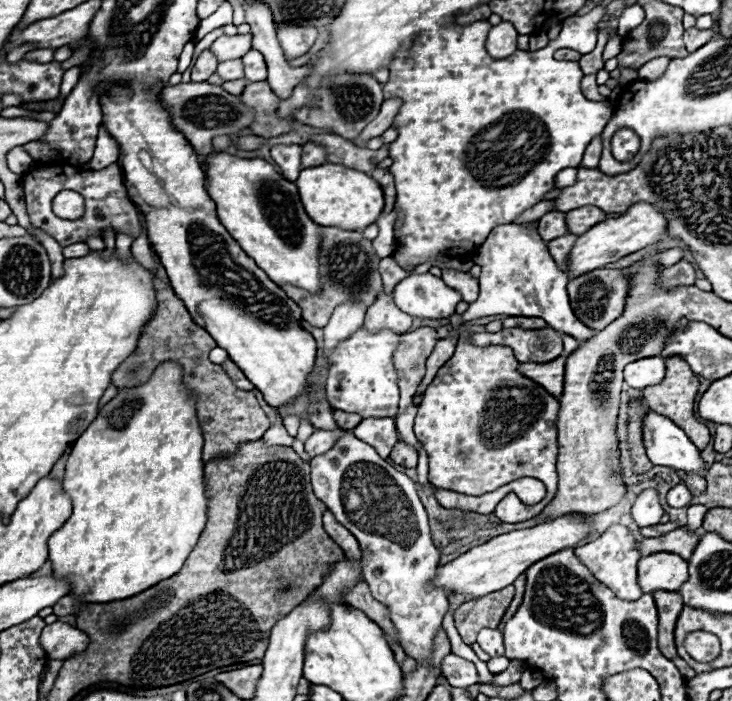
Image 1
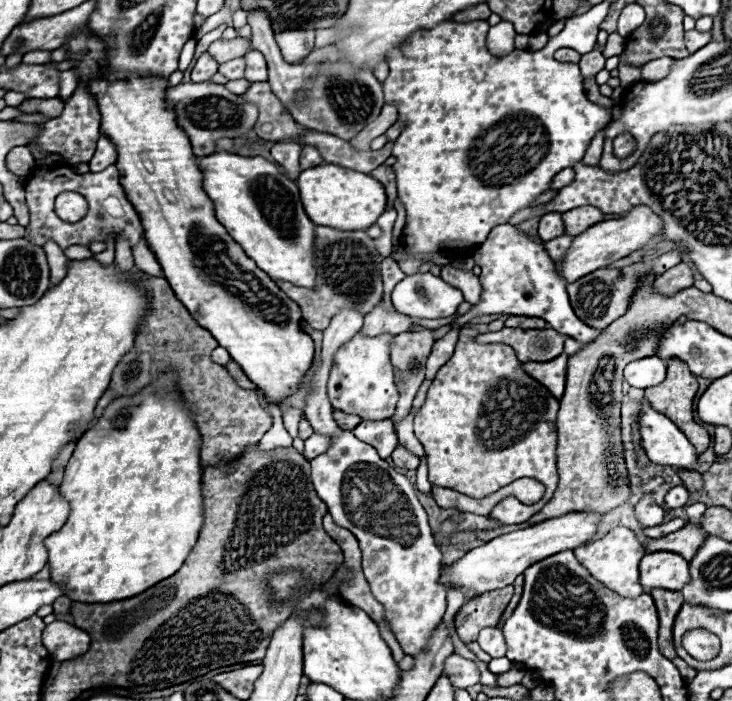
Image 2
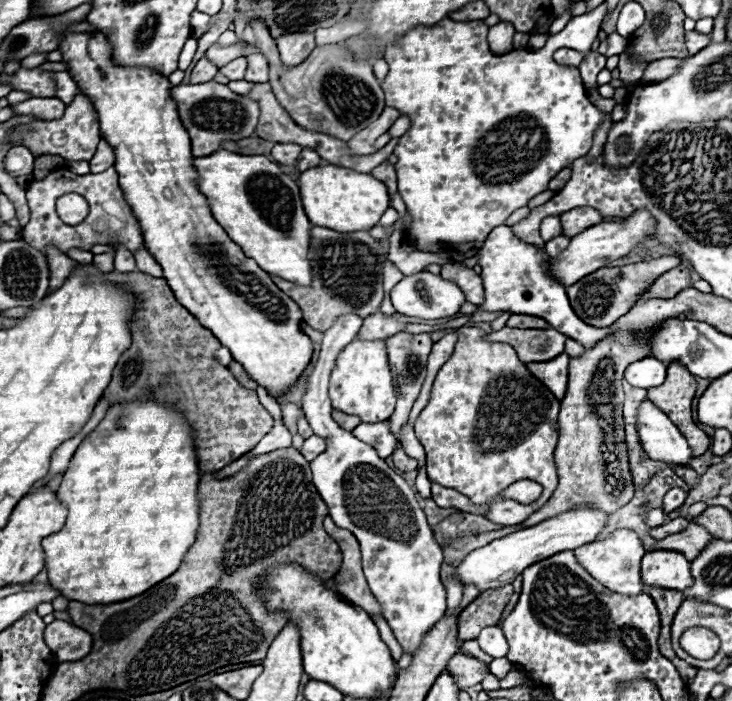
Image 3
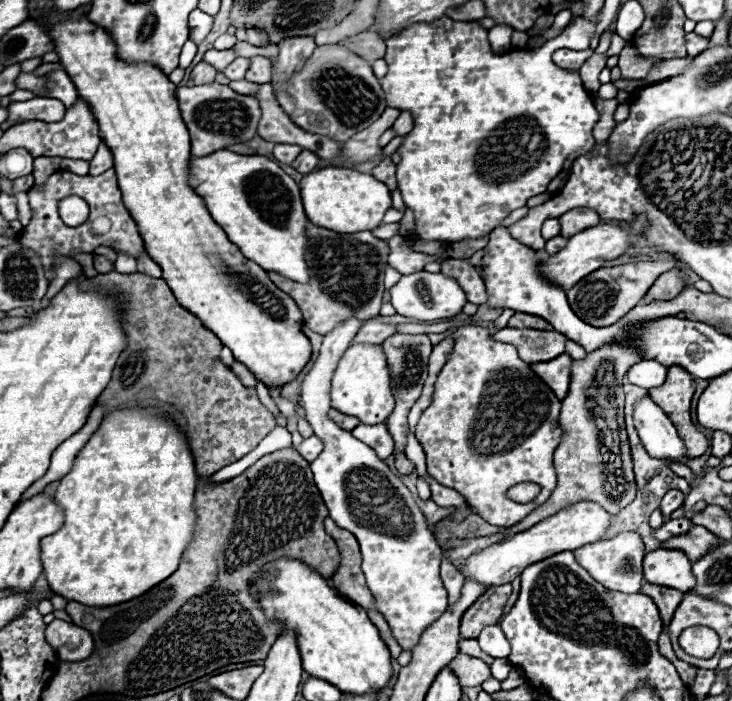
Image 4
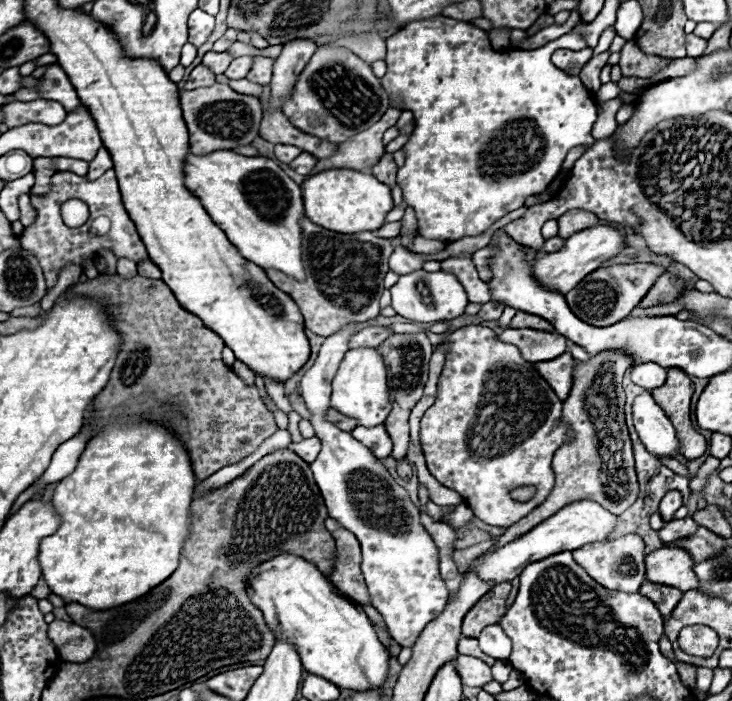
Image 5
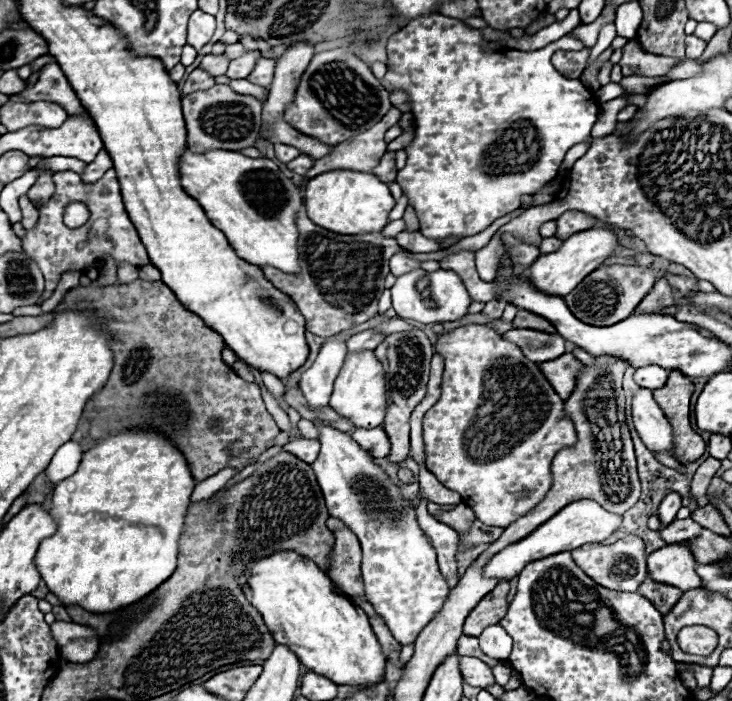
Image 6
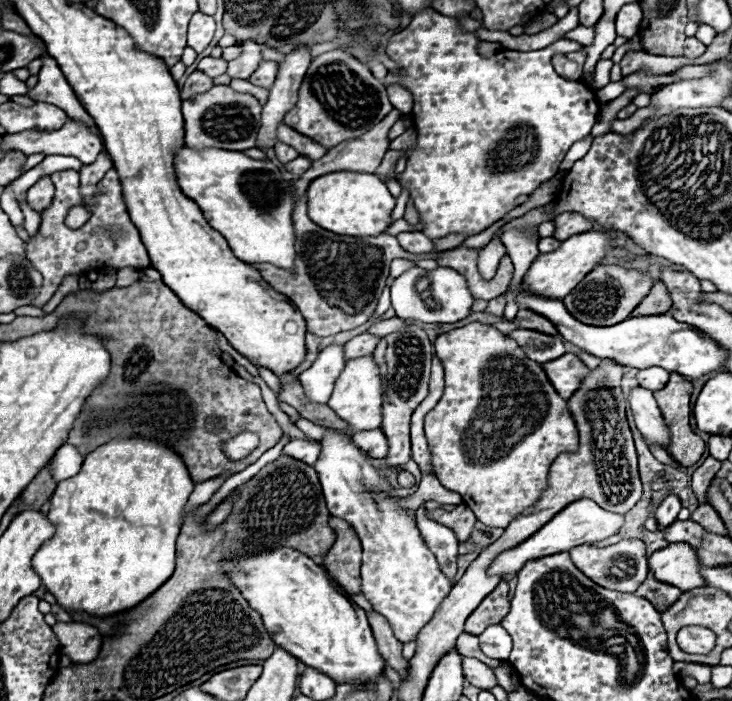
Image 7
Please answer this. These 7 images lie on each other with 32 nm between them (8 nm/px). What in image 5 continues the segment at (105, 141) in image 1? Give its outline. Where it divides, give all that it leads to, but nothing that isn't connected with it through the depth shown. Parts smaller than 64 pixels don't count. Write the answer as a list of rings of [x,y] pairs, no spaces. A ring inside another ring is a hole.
[[[102,146],[100,150],[98,150],[98,154],[96,154],[96,158],[90,162],[90,168],[88,168],[88,178],[90,180],[94,180],[94,178],[98,178],[98,176],[102,176],[108,168],[112,168],[112,156],[110,156],[110,152]]]

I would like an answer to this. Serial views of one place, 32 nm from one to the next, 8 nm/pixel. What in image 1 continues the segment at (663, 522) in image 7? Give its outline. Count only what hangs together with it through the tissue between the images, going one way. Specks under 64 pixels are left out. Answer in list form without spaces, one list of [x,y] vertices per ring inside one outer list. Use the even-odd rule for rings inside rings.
[[[684,482],[676,484],[670,492],[668,492],[668,504],[672,508],[682,508],[682,506],[688,506],[692,500],[692,492],[686,488]]]

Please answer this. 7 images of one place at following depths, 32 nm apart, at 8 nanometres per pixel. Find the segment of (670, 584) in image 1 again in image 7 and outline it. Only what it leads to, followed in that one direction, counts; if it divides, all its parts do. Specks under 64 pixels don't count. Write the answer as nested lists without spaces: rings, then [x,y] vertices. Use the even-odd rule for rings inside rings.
[[[686,542],[668,544],[662,550],[656,550],[648,558],[648,568],[652,570],[656,580],[664,580],[666,584],[676,584],[682,592],[688,588],[704,586],[704,578],[700,576],[700,564],[696,552]]]

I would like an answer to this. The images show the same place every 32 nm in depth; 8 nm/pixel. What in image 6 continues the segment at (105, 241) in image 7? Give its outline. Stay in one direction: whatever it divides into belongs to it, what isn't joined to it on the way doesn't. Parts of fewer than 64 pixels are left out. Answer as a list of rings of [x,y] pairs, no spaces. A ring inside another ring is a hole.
[[[112,168],[94,184],[84,184],[82,178],[74,172],[70,172],[70,170],[54,174],[52,180],[56,184],[54,196],[48,202],[44,202],[42,206],[38,206],[40,218],[38,218],[38,222],[32,230],[26,230],[26,236],[22,238],[22,246],[24,246],[26,254],[36,260],[36,264],[40,266],[40,270],[44,274],[44,280],[46,280],[44,294],[40,296],[38,304],[42,304],[42,300],[52,294],[52,290],[56,288],[62,272],[66,272],[66,270],[86,270],[90,264],[96,264],[98,260],[104,260],[106,254],[112,254],[116,264],[130,262],[130,264],[142,266],[142,264],[150,262],[148,254],[146,254],[146,248],[140,242],[138,232],[136,232],[134,224],[130,222],[130,218],[124,210],[122,196],[120,196],[120,186],[118,186],[118,180],[116,180],[116,172]],[[72,200],[80,200],[80,202],[88,204],[88,208],[90,208],[90,220],[84,226],[76,228],[76,230],[64,226],[64,222],[62,222],[62,210]],[[98,218],[106,218],[108,224],[110,224],[110,228],[104,236],[94,236],[92,234],[92,224]]]

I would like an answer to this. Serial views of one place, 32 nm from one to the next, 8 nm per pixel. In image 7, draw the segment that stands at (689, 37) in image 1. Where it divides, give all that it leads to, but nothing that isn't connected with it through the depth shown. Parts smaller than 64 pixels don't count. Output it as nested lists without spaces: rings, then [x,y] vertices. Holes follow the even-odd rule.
[[[686,38],[686,48],[684,48],[684,56],[686,58],[698,58],[698,56],[704,54],[704,50],[706,50],[706,46],[700,40]]]

